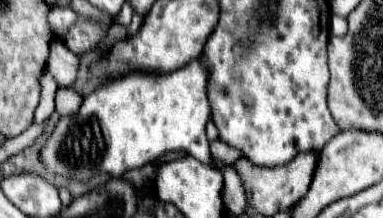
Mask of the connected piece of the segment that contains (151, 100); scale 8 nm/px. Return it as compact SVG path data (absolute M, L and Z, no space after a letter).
M192 60L188 62L188 66L180 68L180 70L174 70L170 74L162 74L162 76L152 76L152 74L130 74L130 78L120 78L118 82L104 82L100 84L92 94L84 96L82 100L82 106L76 114L72 116L60 116L60 120L56 122L52 134L48 136L48 140L44 142L44 146L40 148L40 162L46 166L48 172L52 174L60 174L68 180L76 180L76 182L88 182L92 178L96 178L96 172L98 174L108 174L112 178L122 178L128 170L134 170L134 168L142 168L144 164L150 164L152 160L156 160L158 156L162 156L164 152L170 152L170 150L186 150L190 156L194 156L196 160L212 166L212 156L210 150L208 150L208 138L206 138L206 122L210 118L210 104L208 104L208 98L206 98L206 70L204 66L198 62L198 60Z

